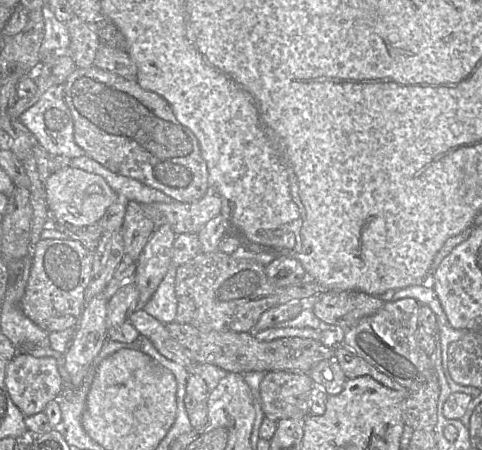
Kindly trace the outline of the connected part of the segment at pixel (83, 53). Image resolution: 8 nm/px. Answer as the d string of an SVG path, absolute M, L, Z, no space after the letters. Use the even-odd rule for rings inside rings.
M76 15L65 25L70 34L70 53L76 67L88 68L93 66L97 50L101 44L99 36Z

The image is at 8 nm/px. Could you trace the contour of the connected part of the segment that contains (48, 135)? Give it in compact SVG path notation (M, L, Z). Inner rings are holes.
M64 84L49 88L37 103L21 115L20 119L49 155L62 155L72 159L85 156L85 151L74 139L74 122L65 101Z

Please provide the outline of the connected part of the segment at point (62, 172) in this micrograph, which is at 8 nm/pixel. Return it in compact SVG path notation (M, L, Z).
M71 165L53 172L46 182L47 206L51 217L60 223L76 227L97 224L117 197L118 194L102 176Z

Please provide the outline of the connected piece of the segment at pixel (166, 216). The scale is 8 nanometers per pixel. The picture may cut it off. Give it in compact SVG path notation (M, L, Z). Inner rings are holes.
M208 186L205 194L193 203L171 201L170 203L142 204L145 215L156 226L168 224L176 235L198 233L213 217L220 214L221 198L217 190Z

